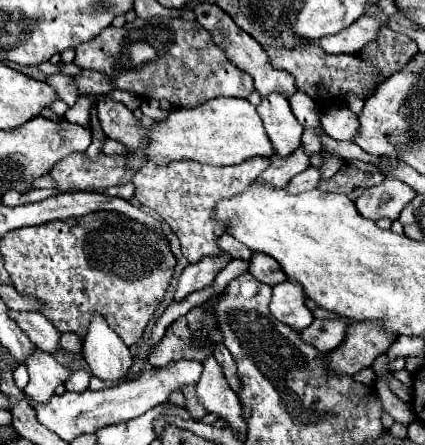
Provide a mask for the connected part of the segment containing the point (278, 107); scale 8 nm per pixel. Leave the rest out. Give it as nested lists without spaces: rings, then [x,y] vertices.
[[[280,93],[264,95],[258,105],[258,115],[264,121],[266,133],[276,149],[276,155],[286,157],[300,145],[304,129],[290,111],[286,97],[280,97]]]

